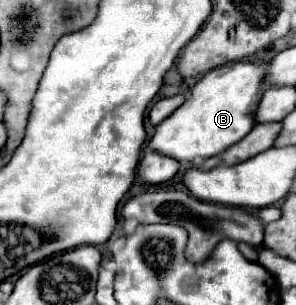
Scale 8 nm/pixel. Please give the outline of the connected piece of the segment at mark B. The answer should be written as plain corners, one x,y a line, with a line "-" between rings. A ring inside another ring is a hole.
236,61
208,71
192,87
188,99
156,127
152,139
148,141
148,151
172,157
184,165
194,163
198,157
208,159
224,153
254,125
252,113
264,93
264,71
266,63
252,61

